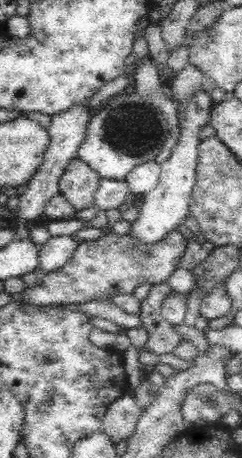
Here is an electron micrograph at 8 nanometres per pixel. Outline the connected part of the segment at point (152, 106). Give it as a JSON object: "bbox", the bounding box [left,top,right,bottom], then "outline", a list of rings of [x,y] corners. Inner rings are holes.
{"bbox":[76,90,170,181],"outline":[[[141,90],[119,92],[102,102],[100,107],[92,111],[87,135],[76,151],[76,157],[86,163],[100,179],[124,181],[126,175],[139,164],[155,161],[159,157],[166,140],[170,135],[169,121],[163,116],[161,104],[157,104],[151,96],[143,94]]]}

